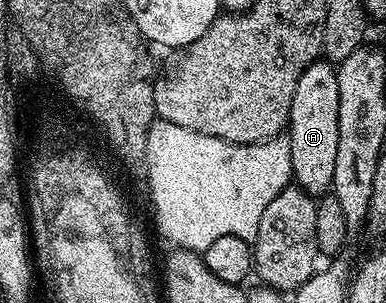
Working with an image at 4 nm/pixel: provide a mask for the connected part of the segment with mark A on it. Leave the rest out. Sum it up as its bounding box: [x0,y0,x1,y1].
[286,60,338,196]

